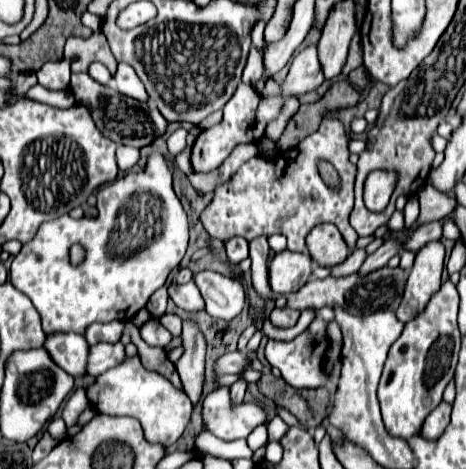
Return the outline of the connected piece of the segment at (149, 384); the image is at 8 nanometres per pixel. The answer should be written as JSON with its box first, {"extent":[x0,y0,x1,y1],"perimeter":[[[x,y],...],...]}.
{"extent":[87,357,193,447],"perimeter":[[[129,357],[125,363],[121,363],[115,369],[105,371],[97,377],[97,381],[87,389],[91,405],[99,413],[105,415],[117,415],[117,417],[135,417],[145,431],[145,439],[149,443],[159,443],[165,447],[171,447],[177,443],[177,439],[183,435],[185,427],[191,423],[191,411],[193,403],[189,397],[185,397],[183,391],[175,389],[165,377],[153,371],[145,371],[139,357]]]}

